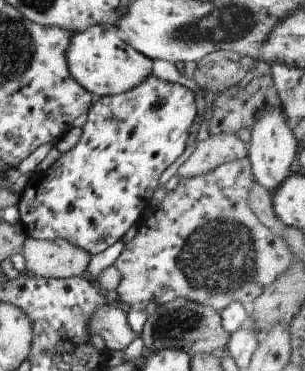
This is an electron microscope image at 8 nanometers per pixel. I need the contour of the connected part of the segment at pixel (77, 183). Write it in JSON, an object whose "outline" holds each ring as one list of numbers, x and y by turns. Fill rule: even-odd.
{"outline":[[153,75,127,92,96,98,88,110,79,142,47,170,34,175,22,190,17,204,21,234,43,240,63,239,91,257,122,240,131,226,142,221,143,212,159,187,161,174,183,154,195,116,194,92,177,83,162,82]]}

